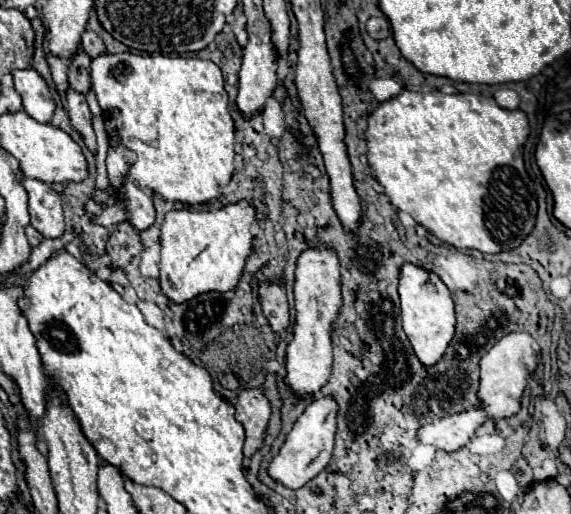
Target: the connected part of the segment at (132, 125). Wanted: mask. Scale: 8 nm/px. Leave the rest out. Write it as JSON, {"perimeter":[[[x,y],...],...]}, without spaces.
{"perimeter":[[[100,54],[92,60],[92,90],[106,114],[108,144],[120,144],[136,152],[128,176],[142,188],[160,194],[168,202],[204,204],[218,198],[234,174],[234,120],[228,112],[228,94],[220,68],[210,60],[177,54]]]}

